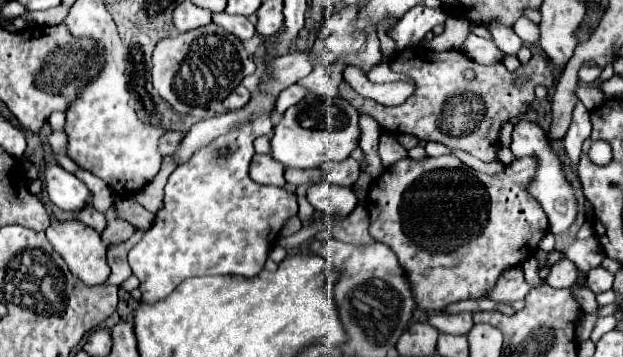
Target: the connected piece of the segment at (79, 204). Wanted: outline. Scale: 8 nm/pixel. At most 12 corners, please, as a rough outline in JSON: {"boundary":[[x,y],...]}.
{"boundary":[[53,162],[45,166],[51,202],[67,212],[87,208],[85,182]]}

